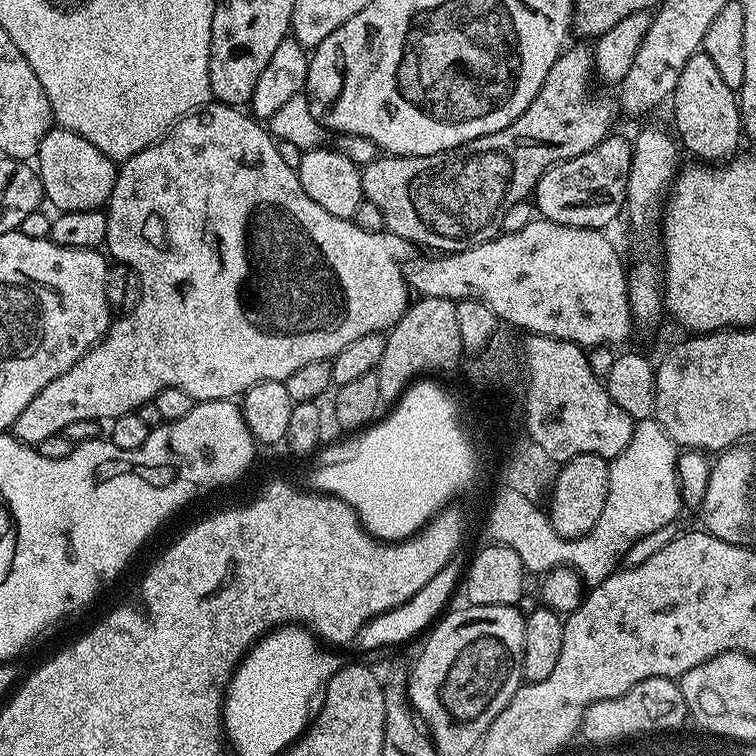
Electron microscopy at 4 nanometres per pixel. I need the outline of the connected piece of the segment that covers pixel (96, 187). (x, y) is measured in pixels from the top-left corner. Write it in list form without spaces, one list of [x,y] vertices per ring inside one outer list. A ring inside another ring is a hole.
[[[54,126],[42,138],[38,153],[38,171],[47,203],[63,212],[100,210],[114,190],[117,165],[103,156],[90,142],[65,128]]]

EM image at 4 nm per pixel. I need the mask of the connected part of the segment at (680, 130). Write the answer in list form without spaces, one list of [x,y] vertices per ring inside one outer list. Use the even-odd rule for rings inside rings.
[[[703,50],[695,52],[684,64],[678,86],[670,104],[676,107],[675,133],[685,149],[697,156],[697,161],[724,160],[737,155],[742,125],[740,122],[740,102],[737,93],[718,75],[714,62]],[[680,134],[680,136],[679,136]],[[728,156],[728,157],[727,157]]]

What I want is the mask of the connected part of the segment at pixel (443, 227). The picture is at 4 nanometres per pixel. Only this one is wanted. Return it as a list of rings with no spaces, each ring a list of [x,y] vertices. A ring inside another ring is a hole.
[[[580,44],[577,48],[569,47],[562,52],[556,65],[550,70],[548,80],[540,88],[540,93],[536,95],[535,102],[532,103],[522,116],[519,116],[515,122],[508,128],[502,129],[501,132],[493,132],[480,140],[473,140],[471,144],[459,149],[453,150],[447,154],[441,154],[435,158],[430,156],[401,156],[399,158],[384,158],[388,160],[376,160],[373,164],[363,165],[360,181],[364,187],[364,200],[372,203],[374,207],[380,211],[380,216],[384,219],[383,227],[387,229],[393,236],[400,236],[403,240],[407,240],[409,245],[416,246],[421,244],[424,248],[437,248],[435,250],[440,254],[449,254],[466,251],[467,248],[478,247],[479,244],[488,240],[493,240],[499,236],[505,227],[504,219],[508,216],[508,211],[515,206],[519,200],[524,200],[533,195],[536,187],[536,181],[540,179],[541,172],[546,166],[551,166],[557,162],[570,162],[576,156],[586,154],[590,150],[594,150],[603,140],[607,140],[613,131],[612,123],[616,120],[616,112],[618,113],[618,100],[615,95],[603,96],[600,92],[592,89],[592,80],[594,81],[594,52],[591,47],[588,48],[584,44]]]

